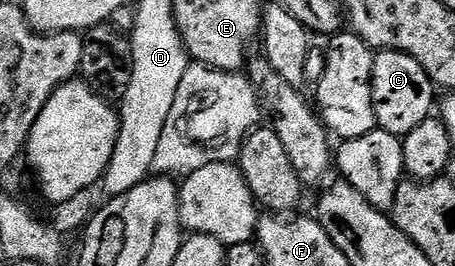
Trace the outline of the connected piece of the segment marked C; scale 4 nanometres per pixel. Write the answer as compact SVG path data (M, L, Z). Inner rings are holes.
M391 49L375 52L374 66L372 67L372 103L376 111L378 128L388 131L388 135L406 137L420 123L424 123L435 112L436 86L433 79L416 63L410 53L401 53Z

